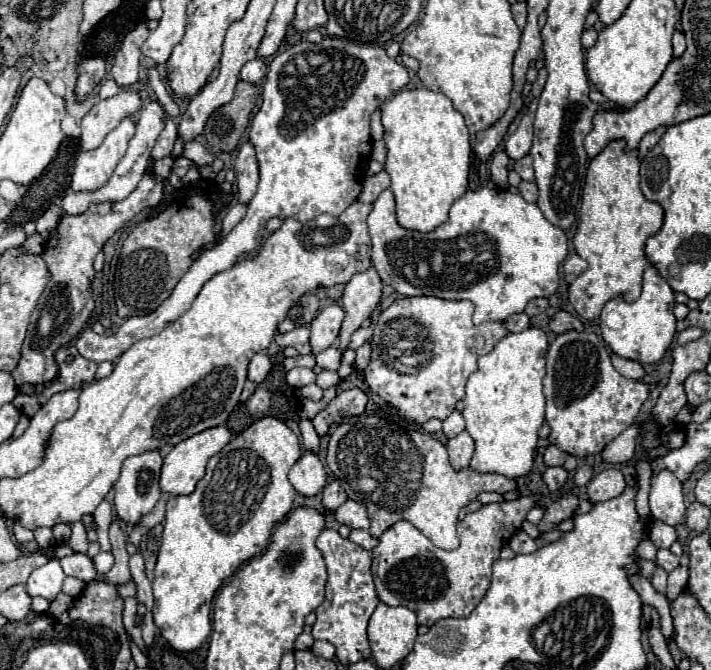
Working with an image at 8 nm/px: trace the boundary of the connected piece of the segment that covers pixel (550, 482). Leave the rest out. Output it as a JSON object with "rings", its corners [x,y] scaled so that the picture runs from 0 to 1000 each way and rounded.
{"rings":[[[771,697],[768,706],[762,709],[762,715],[765,715],[765,721],[771,724],[774,733],[782,733],[793,724],[793,718],[799,715],[799,706],[796,706],[793,697]]]}

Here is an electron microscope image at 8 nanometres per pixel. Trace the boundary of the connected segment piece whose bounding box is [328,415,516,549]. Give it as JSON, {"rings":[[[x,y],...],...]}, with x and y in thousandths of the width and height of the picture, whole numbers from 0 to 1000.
{"rings":[[[532,619],[492,622],[470,640],[470,646],[464,649],[464,661],[461,661],[461,697],[473,709],[484,733],[489,736],[489,745],[504,748],[518,760],[520,796],[526,801],[534,801],[557,778],[571,775],[619,819],[641,819],[647,813],[641,801],[644,766],[653,754],[667,748],[675,733],[709,736],[709,733],[726,730],[723,715],[714,715],[698,706],[669,706],[661,697],[650,703],[639,703],[636,694],[630,691],[627,667],[616,655],[610,655],[605,646],[574,643],[563,637],[551,643],[549,631]]]}

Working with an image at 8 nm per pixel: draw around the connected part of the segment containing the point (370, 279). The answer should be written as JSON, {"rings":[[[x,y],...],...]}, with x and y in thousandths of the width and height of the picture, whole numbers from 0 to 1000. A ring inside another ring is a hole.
{"rings":[[[526,399],[509,404],[509,407],[501,407],[489,419],[484,440],[481,440],[481,458],[487,464],[487,473],[484,473],[484,482],[478,491],[478,503],[475,503],[481,527],[489,521],[495,497],[529,461],[534,440],[537,440],[537,419]]]}

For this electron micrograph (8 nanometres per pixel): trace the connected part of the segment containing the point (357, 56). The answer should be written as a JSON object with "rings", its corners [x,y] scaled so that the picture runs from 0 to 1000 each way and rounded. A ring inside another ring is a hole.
{"rings":[[[459,55],[453,64],[422,61],[391,79],[377,100],[368,160],[352,187],[352,210],[357,213],[366,246],[366,273],[349,303],[346,324],[301,372],[287,375],[273,390],[242,440],[219,464],[177,476],[158,500],[138,500],[129,491],[115,494],[104,512],[110,527],[132,542],[158,542],[186,512],[225,497],[239,479],[267,461],[284,425],[298,410],[323,401],[338,381],[363,372],[377,327],[411,324],[430,333],[453,318],[475,324],[504,297],[515,264],[515,240],[523,222],[523,166],[571,127],[574,103],[549,88],[540,70]]]}

